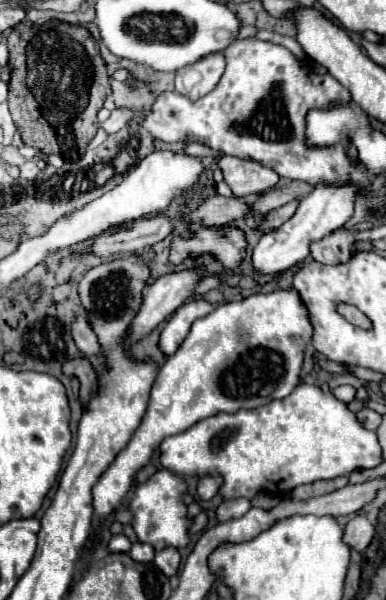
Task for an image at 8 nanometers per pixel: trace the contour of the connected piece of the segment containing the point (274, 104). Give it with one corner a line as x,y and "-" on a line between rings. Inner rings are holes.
256,38
234,40
224,56
226,72
218,86
202,96
202,100
190,102
176,92
164,92
156,98
152,112
142,122
154,138
162,142
202,142
224,154
254,160
284,178
304,180
312,186
318,182
358,182
364,190
370,186
370,178
346,158
342,142
334,146
306,144
306,116
310,110
330,110
352,102
350,92
338,80
330,74
318,80
312,70
298,64
290,50

